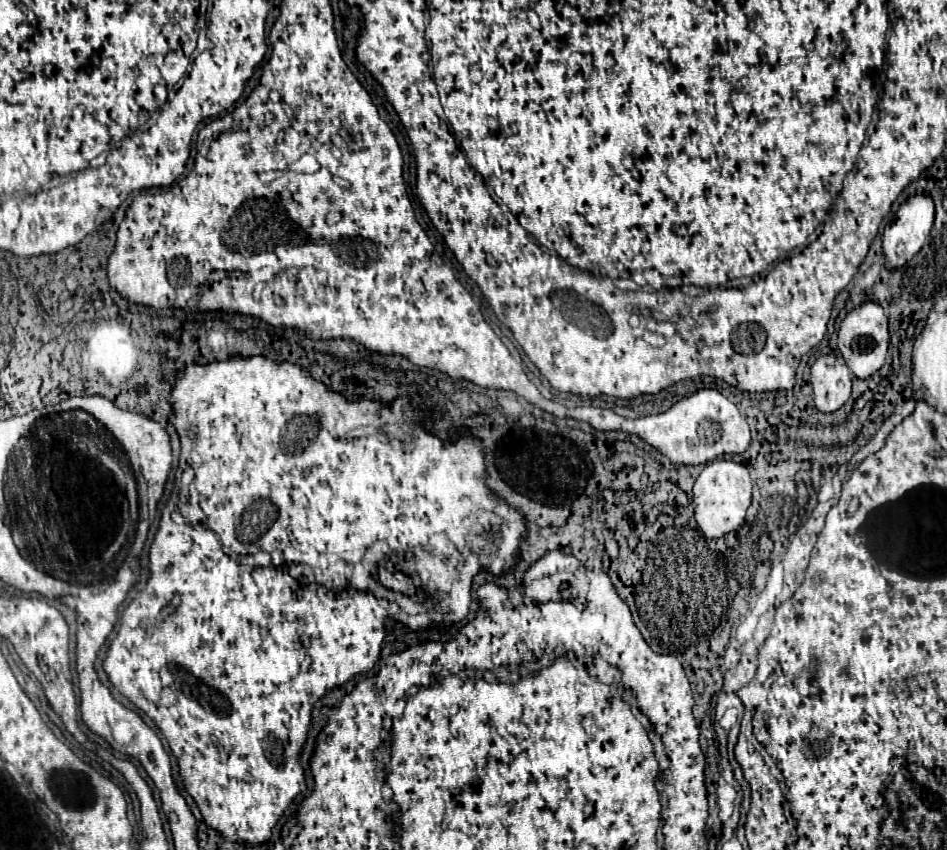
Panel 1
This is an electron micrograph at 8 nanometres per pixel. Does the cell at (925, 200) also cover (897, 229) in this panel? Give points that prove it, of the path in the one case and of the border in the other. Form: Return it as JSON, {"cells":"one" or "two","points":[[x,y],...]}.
{"cells":"one","points":[[911,218]]}

